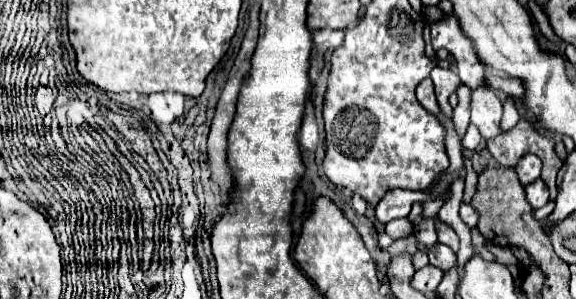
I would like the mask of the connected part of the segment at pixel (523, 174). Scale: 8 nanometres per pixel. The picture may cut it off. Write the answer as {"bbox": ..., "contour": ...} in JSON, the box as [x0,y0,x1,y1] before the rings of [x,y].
{"bbox":[515,155,541,185],"contour":[[[523,155],[519,159],[519,163],[515,165],[517,169],[517,177],[521,181],[521,185],[529,185],[533,181],[539,179],[539,173],[541,173],[541,159],[535,157],[535,155]]]}

